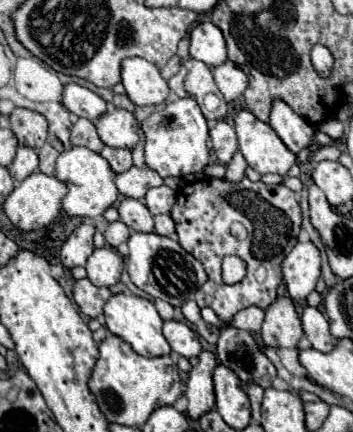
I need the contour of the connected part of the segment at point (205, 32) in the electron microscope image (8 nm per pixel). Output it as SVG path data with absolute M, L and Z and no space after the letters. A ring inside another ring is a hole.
M202 21L190 31L190 55L198 61L204 61L210 67L216 67L226 61L226 41L222 31L210 23Z

